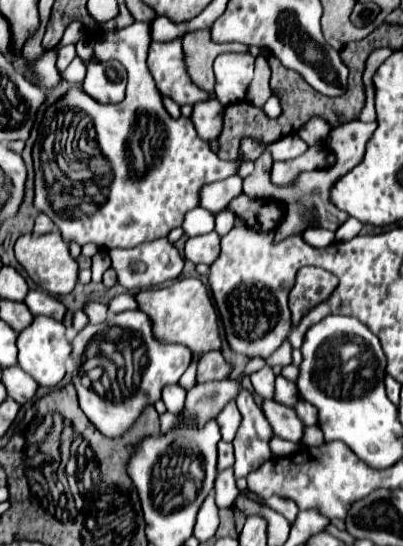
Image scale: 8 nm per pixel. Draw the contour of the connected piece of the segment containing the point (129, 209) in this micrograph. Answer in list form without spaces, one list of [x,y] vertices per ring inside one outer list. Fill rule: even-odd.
[[[146,20],[146,22],[134,22],[134,24],[132,24],[132,26],[128,26],[128,28],[122,28],[122,30],[114,30],[114,32],[108,32],[108,34],[102,34],[102,36],[100,36],[100,38],[98,38],[98,42],[96,42],[96,58],[98,58],[98,60],[118,60],[118,62],[122,62],[122,64],[124,64],[124,66],[126,66],[126,70],[128,70],[128,86],[126,86],[126,98],[124,98],[124,100],[122,100],[122,102],[120,102],[120,104],[98,104],[98,102],[96,102],[96,100],[94,100],[94,98],[90,98],[90,96],[88,96],[88,94],[82,94],[82,92],[80,92],[80,90],[78,90],[78,88],[74,88],[74,90],[70,90],[70,92],[68,92],[68,94],[66,94],[66,96],[64,96],[64,98],[62,98],[62,100],[60,100],[60,102],[56,102],[56,104],[54,104],[54,106],[50,106],[50,108],[46,108],[46,114],[44,114],[44,122],[42,122],[42,130],[40,130],[40,136],[38,136],[38,140],[36,140],[36,144],[34,144],[34,150],[32,150],[32,156],[34,156],[34,170],[36,170],[36,200],[34,200],[34,204],[36,204],[36,208],[38,208],[38,210],[40,210],[40,212],[44,212],[44,214],[48,214],[48,216],[50,216],[50,218],[52,218],[52,222],[54,222],[54,224],[56,224],[56,226],[58,226],[58,228],[60,228],[60,232],[62,232],[62,236],[64,236],[64,240],[68,240],[68,242],[70,242],[70,240],[76,240],[76,242],[78,242],[78,244],[80,244],[80,246],[84,246],[84,244],[88,244],[88,242],[94,242],[94,244],[98,244],[98,246],[100,246],[100,248],[102,248],[102,250],[110,250],[110,248],[132,248],[132,246],[138,246],[138,244],[142,244],[142,242],[152,242],[152,240],[158,240],[158,238],[164,238],[164,236],[168,236],[168,232],[170,232],[170,230],[174,230],[174,228],[178,228],[178,226],[182,226],[182,222],[184,222],[184,214],[186,214],[186,212],[188,212],[188,210],[192,210],[192,208],[196,208],[196,206],[200,206],[200,190],[202,190],[202,188],[204,188],[204,186],[206,186],[206,184],[212,184],[212,182],[218,182],[218,180],[224,180],[224,178],[228,178],[228,176],[234,176],[234,174],[238,174],[238,170],[240,170],[240,166],[242,166],[242,164],[244,164],[244,162],[256,162],[256,160],[258,160],[258,158],[260,158],[260,156],[262,156],[262,154],[264,154],[264,152],[268,152],[268,154],[270,154],[270,156],[272,156],[272,160],[274,160],[274,162],[276,162],[276,160],[280,160],[280,162],[286,162],[286,160],[294,160],[294,158],[298,158],[298,156],[302,156],[302,154],[304,154],[304,152],[306,152],[306,150],[308,150],[308,146],[306,146],[306,142],[304,142],[304,140],[302,140],[302,138],[300,138],[300,136],[298,136],[298,134],[288,134],[288,136],[284,136],[284,138],[280,138],[280,140],[278,140],[278,142],[272,142],[272,144],[264,144],[264,142],[260,142],[260,140],[258,140],[258,138],[250,138],[250,136],[244,136],[244,138],[242,138],[242,142],[240,142],[240,156],[238,156],[238,160],[234,160],[234,162],[218,162],[218,156],[216,156],[216,154],[214,154],[214,152],[212,152],[212,150],[210,150],[210,144],[208,144],[208,142],[204,142],[204,140],[202,140],[202,138],[200,138],[200,136],[198,136],[198,134],[196,134],[196,130],[194,130],[194,126],[192,126],[192,120],[190,120],[190,118],[182,118],[182,116],[180,116],[180,118],[176,118],[176,120],[174,120],[174,118],[170,118],[170,114],[168,114],[168,112],[166,112],[166,110],[164,110],[164,106],[162,106],[162,96],[160,96],[160,92],[158,92],[158,90],[156,90],[156,84],[154,84],[154,82],[152,82],[152,76],[150,76],[150,72],[148,72],[148,68],[146,68],[146,56],[148,56],[148,48],[150,48],[150,42],[152,42],[152,36],[150,36],[150,26],[152,26],[152,20]],[[134,142],[136,142],[136,144],[140,144],[140,148],[142,148],[142,150],[138,150],[138,152],[140,152],[140,162],[136,162],[136,158],[138,158],[138,152],[136,152],[136,150],[134,150],[134,148],[132,148],[132,146],[134,146]]]

